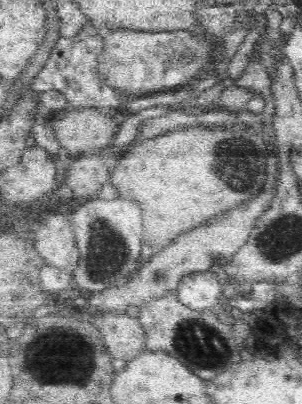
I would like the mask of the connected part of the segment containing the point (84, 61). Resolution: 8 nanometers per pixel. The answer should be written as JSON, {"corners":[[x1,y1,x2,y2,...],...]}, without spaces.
{"corners":[[89,22,74,37,60,37,44,67,33,78,33,90,37,93,52,89,59,91,67,99,66,102,74,108,95,107,102,108,104,111,117,108,120,92,109,87,98,73,98,58,104,49,104,35,103,29]]}

